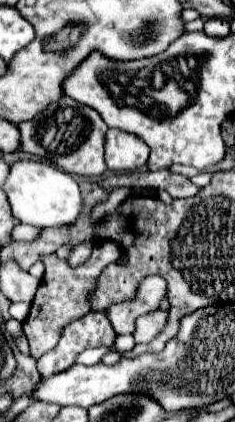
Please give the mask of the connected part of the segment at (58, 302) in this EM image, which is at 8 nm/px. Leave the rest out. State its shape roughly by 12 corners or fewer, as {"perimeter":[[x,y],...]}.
{"perimeter":[[111,241],[71,269],[55,255],[23,321],[33,359],[91,311],[97,279],[119,259]]}

